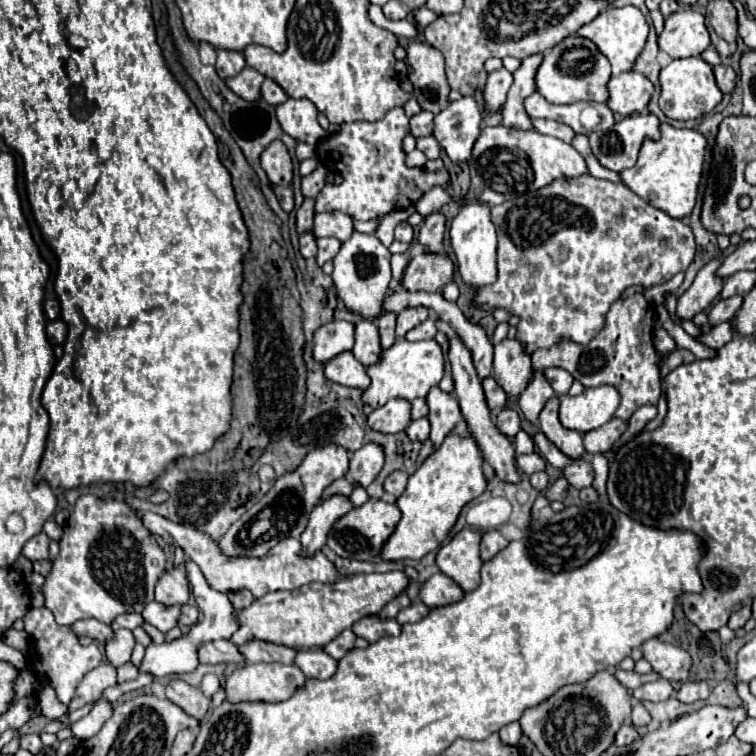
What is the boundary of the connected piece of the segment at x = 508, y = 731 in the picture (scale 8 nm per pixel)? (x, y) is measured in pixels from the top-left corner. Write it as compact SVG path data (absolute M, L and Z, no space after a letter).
M510 723L510 725L502 727L498 733L500 733L500 739L502 739L504 745L516 745L518 739L520 739L520 735L522 735L518 723Z

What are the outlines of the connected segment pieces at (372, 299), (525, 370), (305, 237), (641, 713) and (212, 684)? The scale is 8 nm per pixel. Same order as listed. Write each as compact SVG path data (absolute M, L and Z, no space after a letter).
M354 231L354 235L344 243L334 257L334 273L332 273L338 297L344 307L364 319L374 319L382 311L382 303L390 283L390 251L384 247L374 235L364 235Z
M504 337L494 345L494 379L504 387L510 399L518 399L530 379L532 363L524 343Z
M312 231L302 233L300 235L300 253L302 253L302 257L304 259L316 257L316 251L318 251L318 247L316 247L316 237L312 235Z
M634 703L634 709L632 709L632 717L630 717L632 725L634 727L644 727L644 725L650 725L652 719L648 715L648 711L642 707L642 703Z
M204 675L204 679L202 679L202 693L206 695L206 697L212 697L218 689L220 689L220 679L216 677L216 675Z

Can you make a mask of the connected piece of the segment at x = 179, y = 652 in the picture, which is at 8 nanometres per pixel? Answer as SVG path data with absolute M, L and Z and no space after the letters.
M186 561L186 577L190 581L194 599L202 611L200 623L192 625L188 631L184 631L180 635L180 639L174 639L170 643L160 643L160 645L150 645L146 647L146 655L142 659L140 665L140 673L150 673L152 677L160 679L160 677L168 677L168 675L184 675L184 673L192 673L198 667L198 649L214 639L228 639L234 631L236 631L236 623L232 619L234 615L234 607L230 605L226 593L220 593L216 589L212 589L204 577L204 573L200 571L200 567L196 567L196 563Z

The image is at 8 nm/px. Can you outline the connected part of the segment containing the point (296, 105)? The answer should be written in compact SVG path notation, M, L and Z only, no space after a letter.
M288 99L276 107L276 117L284 133L304 143L320 143L326 139L326 131L318 125L318 111L308 99Z

